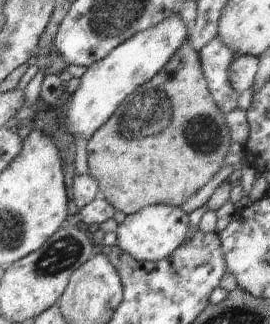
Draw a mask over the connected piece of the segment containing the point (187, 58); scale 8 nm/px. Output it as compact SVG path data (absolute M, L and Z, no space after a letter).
M187 41L153 79L141 85L136 92L131 93L128 99L117 109L115 115L109 119L108 123L99 129L93 137L90 137L87 144L89 173L100 185L100 193L104 195L103 199L107 200L117 211L122 211L126 216L136 214L150 205L171 204L182 207L200 189L213 181L213 178L225 165L225 157L228 157L232 143L234 141L232 140L232 130L229 127L228 118L220 105L217 105L216 98L213 97L212 90L209 89L208 78L205 77L200 54L192 48L191 42Z

